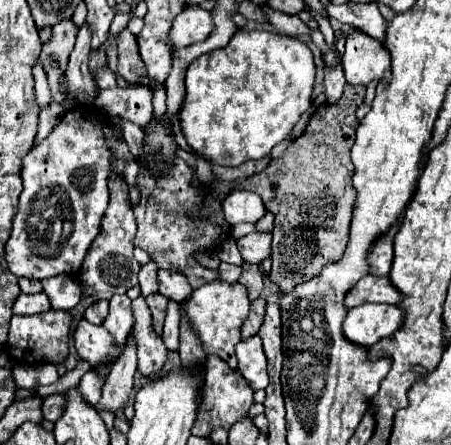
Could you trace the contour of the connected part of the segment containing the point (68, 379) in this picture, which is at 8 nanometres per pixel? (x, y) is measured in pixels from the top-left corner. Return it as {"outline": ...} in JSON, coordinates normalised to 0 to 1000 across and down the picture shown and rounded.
{"outline":[[[180,811],[162,831],[151,834],[142,845],[113,865],[82,867],[75,881],[93,894],[118,885],[135,885],[151,874],[166,870],[175,863],[180,847],[197,834],[202,822],[191,811]]]}

